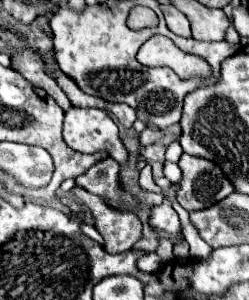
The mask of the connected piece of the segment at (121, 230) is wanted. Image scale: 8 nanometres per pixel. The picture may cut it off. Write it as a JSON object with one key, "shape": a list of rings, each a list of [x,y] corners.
{"shape":[[[74,187],[72,193],[82,205],[90,209],[94,225],[102,235],[104,249],[108,253],[128,251],[136,241],[142,239],[142,221],[132,211],[114,209],[104,199],[88,193],[82,187]]]}

